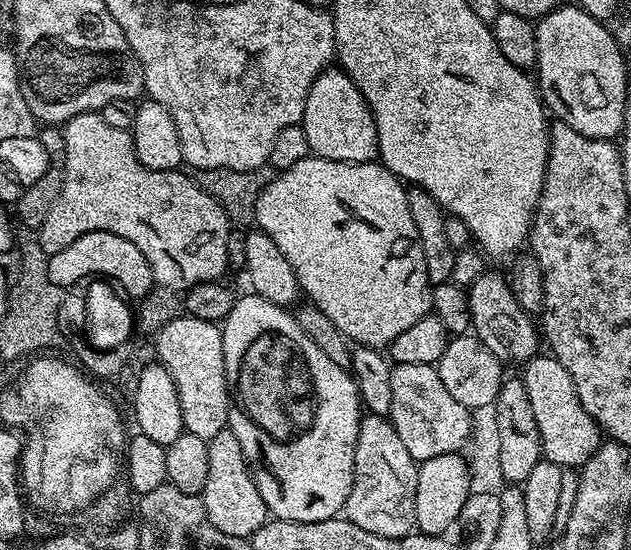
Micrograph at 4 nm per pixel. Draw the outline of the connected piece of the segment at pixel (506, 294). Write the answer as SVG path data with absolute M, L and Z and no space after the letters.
M487 272L480 276L480 280L468 287L470 296L470 325L473 333L488 348L488 352L492 352L496 357L514 362L525 364L539 353L538 338L540 342L540 330L536 325L535 319L528 312L524 312L524 308L520 308L520 304L516 304L516 296L512 296L510 291L510 283L505 277L502 278L493 272Z

